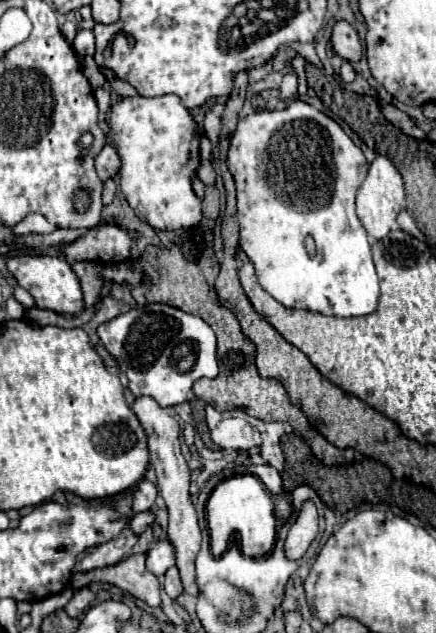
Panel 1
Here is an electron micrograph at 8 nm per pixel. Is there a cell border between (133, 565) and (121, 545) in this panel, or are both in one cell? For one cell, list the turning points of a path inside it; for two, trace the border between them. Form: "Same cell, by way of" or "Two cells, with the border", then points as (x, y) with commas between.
Two cells, with the border (73, 573), (87, 572), (94, 568), (106, 567), (107, 565), (114, 565), (115, 563), (122, 561), (126, 556), (132, 554)

